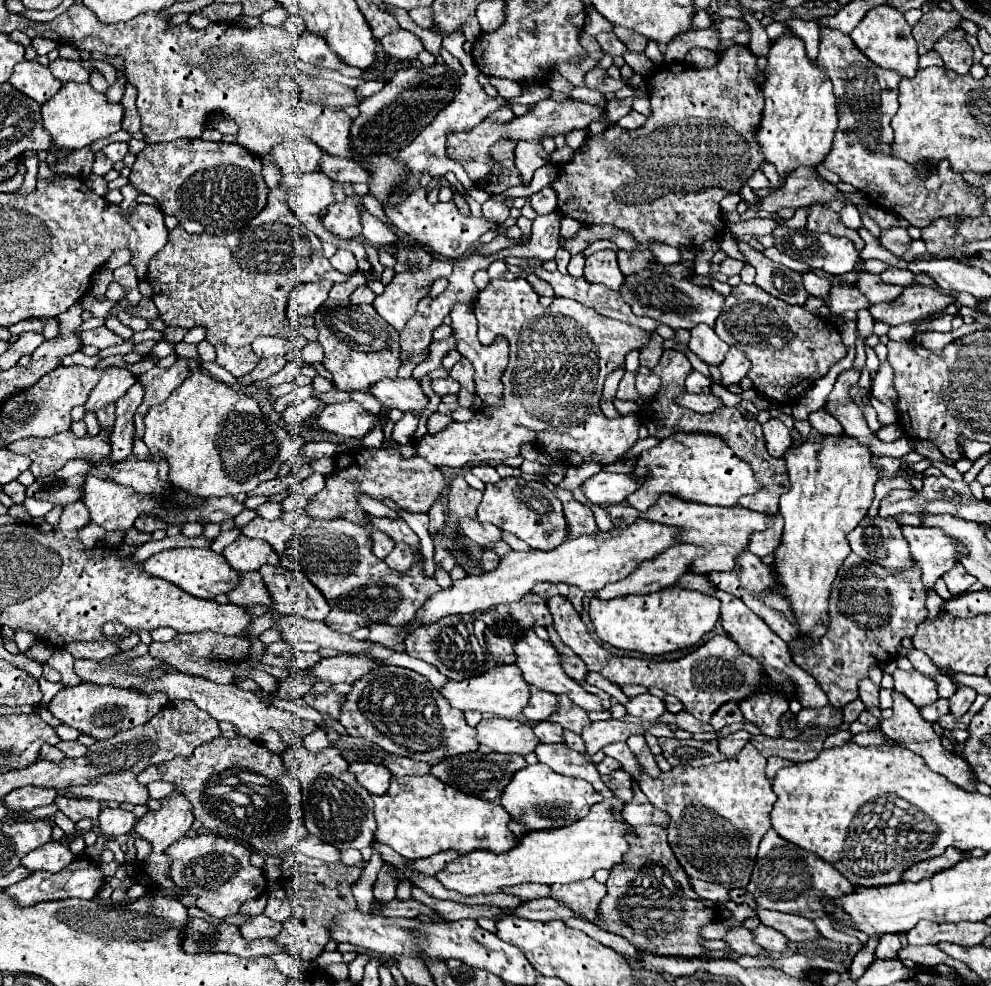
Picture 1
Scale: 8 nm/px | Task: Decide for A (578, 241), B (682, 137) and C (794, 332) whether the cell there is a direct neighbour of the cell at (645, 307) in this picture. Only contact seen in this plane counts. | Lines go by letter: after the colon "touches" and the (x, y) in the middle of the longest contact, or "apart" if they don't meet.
A: apart
B: touches (656, 272)
C: touches (720, 312)

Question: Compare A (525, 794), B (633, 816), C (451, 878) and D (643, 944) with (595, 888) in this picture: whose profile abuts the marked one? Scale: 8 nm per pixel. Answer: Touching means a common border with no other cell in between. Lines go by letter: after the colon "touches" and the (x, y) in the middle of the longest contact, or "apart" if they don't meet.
A: apart
B: apart
C: touches (571, 882)
D: touches (600, 902)

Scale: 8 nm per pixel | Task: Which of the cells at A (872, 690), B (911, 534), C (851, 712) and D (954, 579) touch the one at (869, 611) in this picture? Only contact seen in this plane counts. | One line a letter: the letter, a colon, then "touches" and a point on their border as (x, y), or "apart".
A: touches (858, 685)
B: touches (921, 576)
C: touches (849, 702)
D: apart

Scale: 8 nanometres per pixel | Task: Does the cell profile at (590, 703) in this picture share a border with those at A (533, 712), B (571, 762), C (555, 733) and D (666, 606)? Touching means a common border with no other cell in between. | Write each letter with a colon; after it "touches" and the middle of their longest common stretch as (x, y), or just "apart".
A: touches (546, 691)
B: apart
C: apart
D: apart

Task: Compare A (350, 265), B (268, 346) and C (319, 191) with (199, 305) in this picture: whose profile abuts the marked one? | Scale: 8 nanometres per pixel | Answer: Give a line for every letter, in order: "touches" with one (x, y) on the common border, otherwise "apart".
A: touches (338, 270)
B: touches (266, 335)
C: touches (296, 214)

